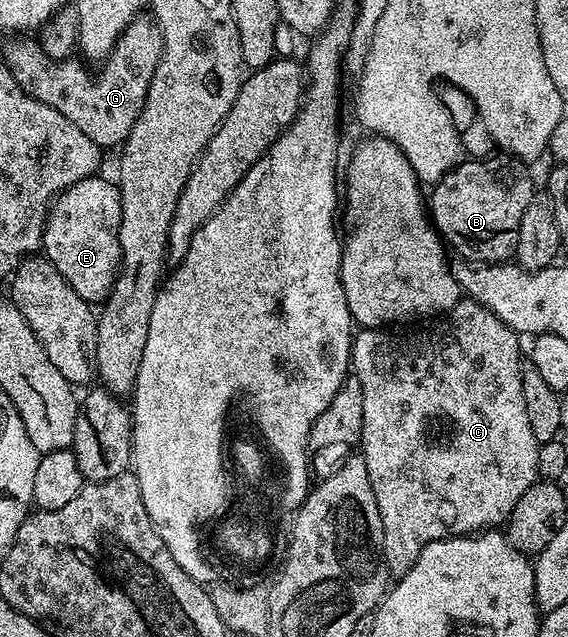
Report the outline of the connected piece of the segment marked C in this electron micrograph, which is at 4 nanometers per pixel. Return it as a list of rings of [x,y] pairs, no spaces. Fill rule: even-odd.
[[[461,300],[454,304],[433,326],[424,326],[421,330],[408,330],[405,334],[391,334],[388,328],[360,328],[352,339],[350,370],[362,384],[362,432],[359,449],[366,460],[366,472],[370,472],[370,488],[374,488],[374,500],[378,504],[378,516],[382,520],[384,535],[384,567],[393,579],[400,578],[418,560],[422,548],[443,538],[472,536],[489,528],[507,523],[514,504],[522,500],[522,492],[538,480],[538,448],[534,432],[530,428],[530,419],[526,417],[526,399],[522,397],[522,376],[520,368],[520,342],[515,330],[507,326],[498,316],[482,305],[481,302]]]

